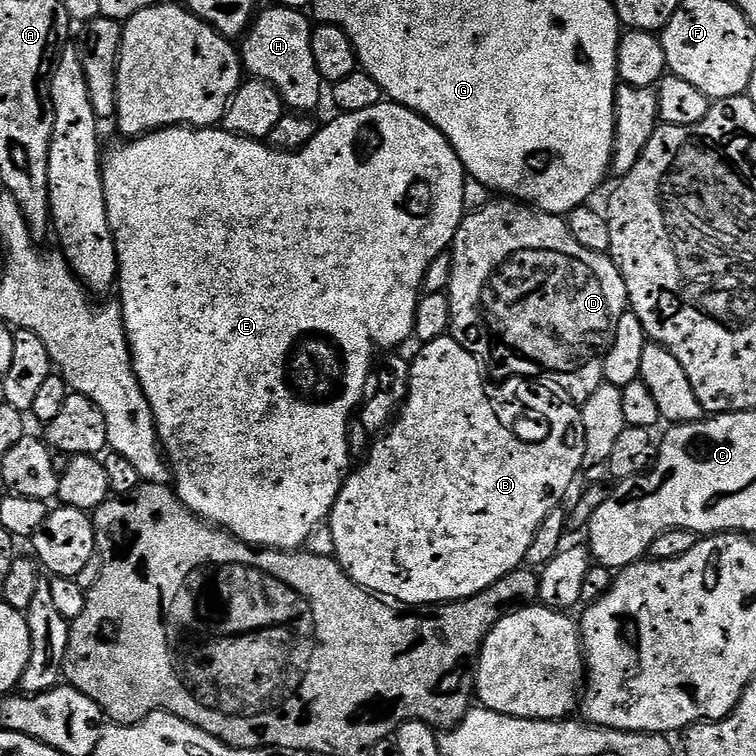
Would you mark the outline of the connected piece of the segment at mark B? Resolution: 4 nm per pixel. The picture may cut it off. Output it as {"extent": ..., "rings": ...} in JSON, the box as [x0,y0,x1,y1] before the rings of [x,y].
{"extent":[330,335,586,606],"rings":[[[452,335],[438,338],[419,350],[421,352],[412,364],[412,377],[408,380],[408,401],[405,404],[403,401],[402,411],[395,423],[371,445],[368,457],[357,467],[360,469],[357,472],[355,469],[345,480],[330,517],[335,559],[340,561],[344,573],[355,584],[360,584],[369,592],[400,606],[435,606],[453,600],[465,600],[521,567],[527,561],[530,542],[534,542],[538,526],[542,526],[544,519],[561,507],[564,495],[571,490],[572,483],[576,480],[576,471],[584,468],[583,455],[586,454],[586,427],[583,420],[576,420],[576,428],[568,428],[568,436],[564,436],[564,428],[555,428],[556,436],[545,435],[537,444],[519,440],[500,421],[500,416],[484,389],[485,373],[482,371],[481,361],[477,360],[474,354],[470,354],[470,350],[463,348]]]}

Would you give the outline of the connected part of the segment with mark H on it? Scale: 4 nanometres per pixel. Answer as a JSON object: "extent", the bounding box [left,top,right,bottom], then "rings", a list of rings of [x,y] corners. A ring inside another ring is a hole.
{"extent":[238,6,322,114],"rings":[[[273,6],[253,19],[251,29],[244,33],[238,44],[243,71],[249,77],[267,80],[280,92],[285,105],[301,114],[311,113],[320,104],[322,81],[318,66],[314,66],[312,49],[313,21],[304,17],[299,8]]]}

